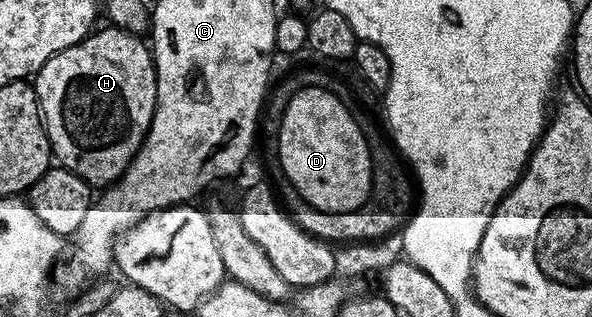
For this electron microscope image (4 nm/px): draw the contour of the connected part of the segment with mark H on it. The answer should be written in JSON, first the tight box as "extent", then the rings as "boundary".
{"extent":[33,27,155,186],"boundary":[[[106,27],[92,31],[80,44],[69,46],[49,58],[33,80],[54,159],[92,186],[111,186],[118,181],[139,153],[155,113],[155,61],[150,47],[144,41],[142,44],[134,32]]]}

